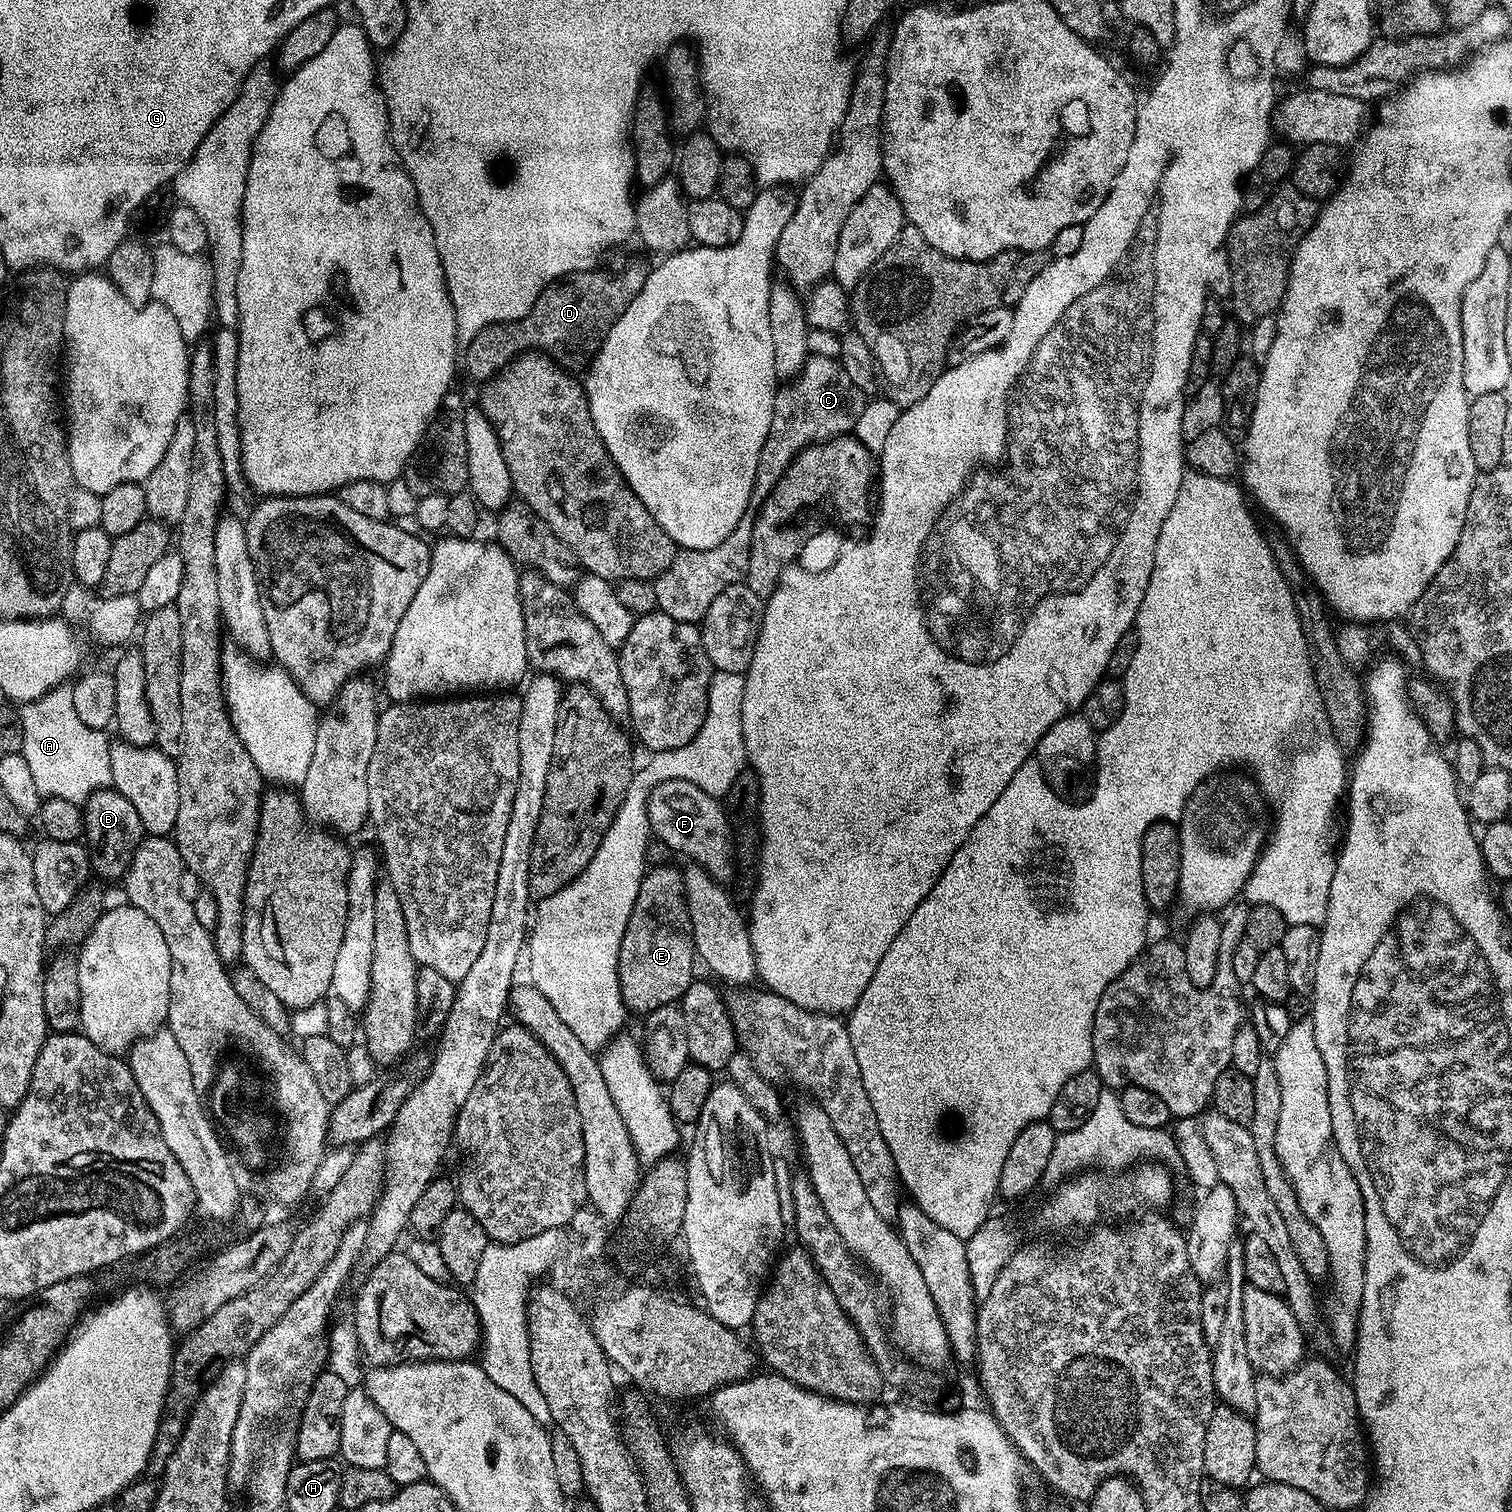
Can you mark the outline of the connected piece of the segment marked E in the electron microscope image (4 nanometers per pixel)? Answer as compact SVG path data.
M660 864L657 868L649 867L638 886L638 898L634 898L634 910L630 910L626 934L622 934L622 946L618 950L618 980L625 1009L629 1013L647 1014L667 1004L675 1005L692 984L692 967L697 967L697 964L698 957L690 926L690 910L686 906L684 893L683 871L679 867L671 868L668 864Z

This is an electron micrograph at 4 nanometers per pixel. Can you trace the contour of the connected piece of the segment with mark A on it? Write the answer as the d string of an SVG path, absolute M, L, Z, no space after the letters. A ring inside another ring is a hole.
M52 687L44 696L25 703L19 713L22 722L20 752L30 766L30 775L41 797L53 796L80 804L92 792L111 785L109 733L90 728L78 718L71 687Z

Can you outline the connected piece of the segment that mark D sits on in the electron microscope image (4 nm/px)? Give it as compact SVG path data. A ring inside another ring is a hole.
M632 260L625 272L616 272L613 276L600 271L574 272L555 284L549 284L538 302L534 302L530 314L509 324L491 324L473 336L462 352L463 371L465 368L474 379L487 382L511 360L530 351L551 356L565 370L587 369L614 322L618 322L626 306L638 298L638 290L646 286L650 264L644 260Z

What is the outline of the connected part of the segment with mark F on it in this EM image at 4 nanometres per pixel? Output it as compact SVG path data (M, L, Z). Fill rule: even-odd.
M667 780L657 784L648 799L648 821L655 839L660 839L670 851L681 852L689 856L689 861L702 865L717 882L728 882L726 880L732 876L732 862L734 864L734 828L728 825L727 815L725 805L717 797L698 790L694 782L685 780Z

